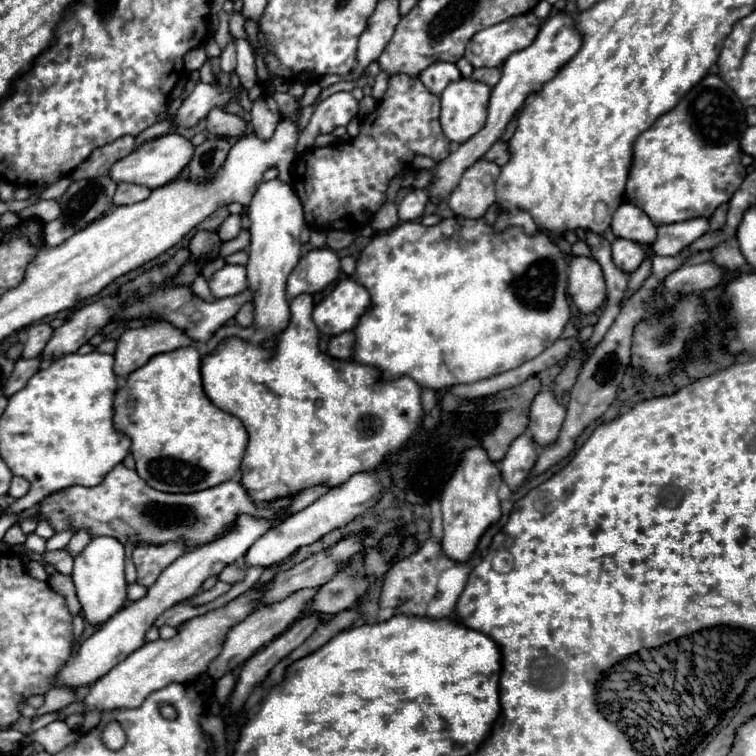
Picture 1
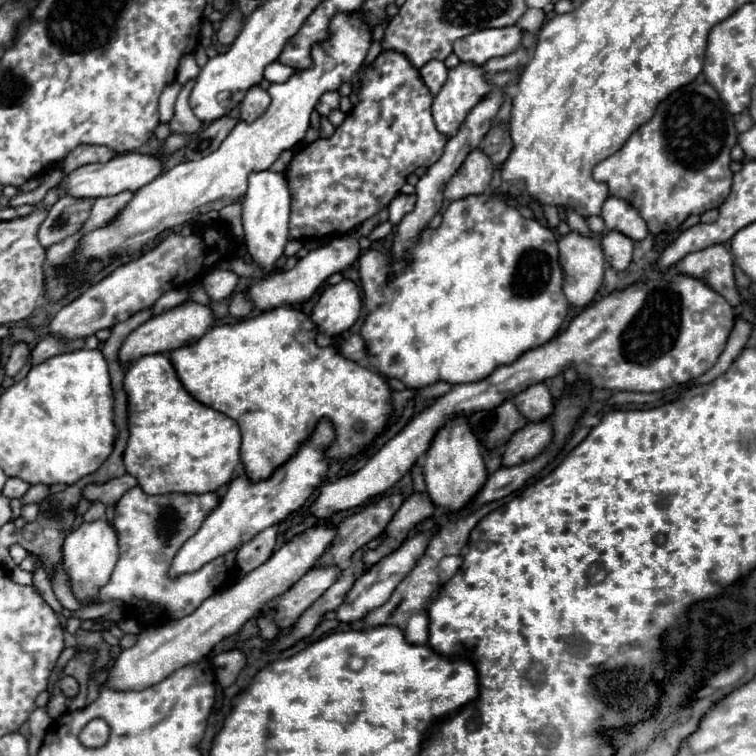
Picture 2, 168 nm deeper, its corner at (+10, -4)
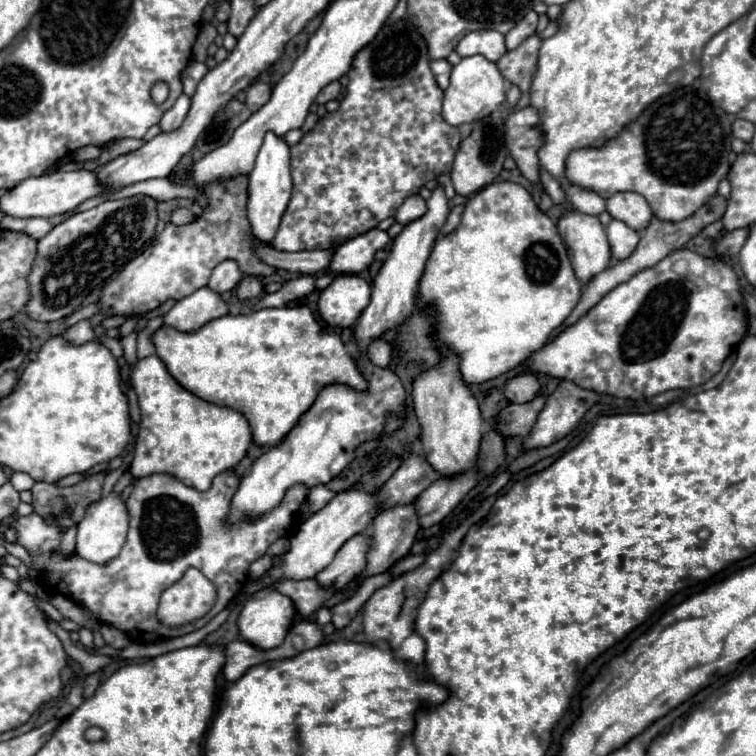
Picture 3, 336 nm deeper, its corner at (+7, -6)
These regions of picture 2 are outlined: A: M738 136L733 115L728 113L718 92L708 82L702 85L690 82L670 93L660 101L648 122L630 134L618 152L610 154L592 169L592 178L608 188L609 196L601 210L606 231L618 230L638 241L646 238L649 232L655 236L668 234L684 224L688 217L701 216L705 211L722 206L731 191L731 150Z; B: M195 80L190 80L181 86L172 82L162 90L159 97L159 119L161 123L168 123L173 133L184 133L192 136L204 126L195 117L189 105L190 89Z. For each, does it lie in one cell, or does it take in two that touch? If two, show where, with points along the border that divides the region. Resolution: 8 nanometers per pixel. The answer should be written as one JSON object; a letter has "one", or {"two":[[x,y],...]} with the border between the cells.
{"A":{"two":[[609,196],[619,196],[627,200],[645,222],[649,231]]},"B":{"two":[[182,86],[175,98],[173,114],[169,122]]}}

